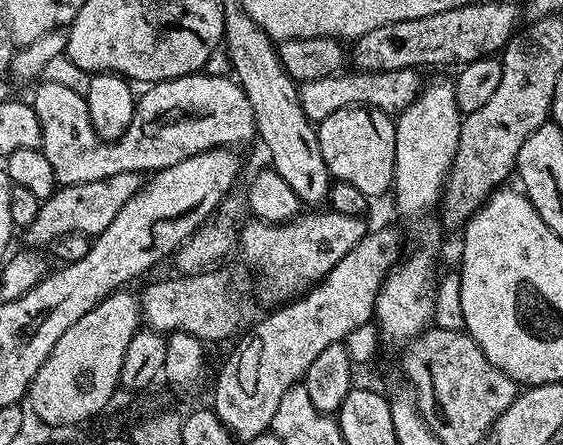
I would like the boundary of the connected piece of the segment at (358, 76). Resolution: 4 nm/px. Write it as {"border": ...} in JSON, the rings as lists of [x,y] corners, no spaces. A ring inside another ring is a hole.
{"border":[[[355,70],[330,74],[321,80],[305,82],[299,86],[299,100],[309,121],[316,124],[325,120],[325,116],[333,116],[333,112],[341,112],[346,106],[366,106],[373,110],[380,110],[392,116],[403,113],[409,104],[419,95],[421,81],[420,71],[410,70]]]}

